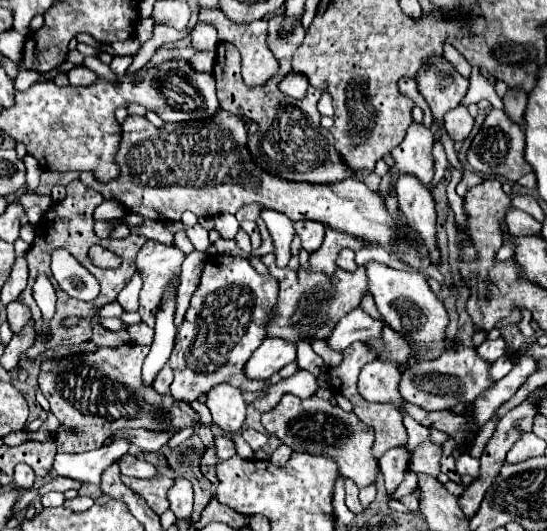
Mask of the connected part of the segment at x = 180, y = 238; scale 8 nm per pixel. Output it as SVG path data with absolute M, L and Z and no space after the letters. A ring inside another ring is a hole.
M177 231L177 233L175 233L175 241L173 241L173 245L179 247L185 255L193 251L193 245L191 245L191 241L189 241L189 237L187 237L185 231Z

